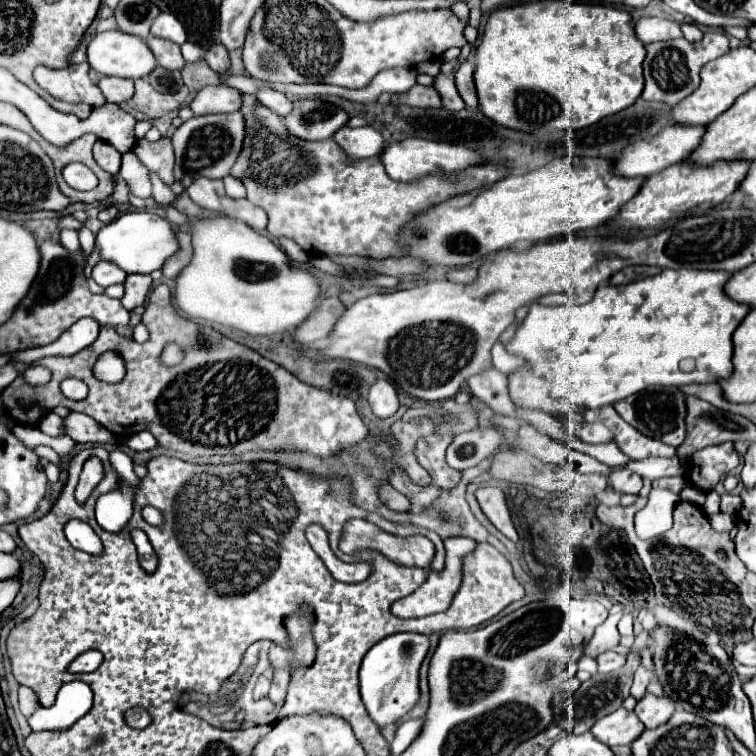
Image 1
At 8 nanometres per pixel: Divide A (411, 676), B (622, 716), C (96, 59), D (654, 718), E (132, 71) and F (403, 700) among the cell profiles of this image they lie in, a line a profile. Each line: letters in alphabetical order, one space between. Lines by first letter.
A F
B
C E
D

